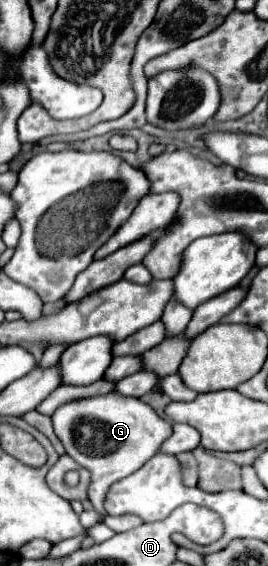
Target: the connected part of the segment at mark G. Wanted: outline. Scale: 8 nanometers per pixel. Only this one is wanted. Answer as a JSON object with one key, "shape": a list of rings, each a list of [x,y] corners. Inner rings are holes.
{"shape":[[[119,392],[63,404],[53,414],[53,428],[57,438],[63,442],[65,452],[91,472],[89,500],[101,520],[107,516],[103,502],[111,484],[137,472],[171,436],[171,422],[157,416],[155,410],[139,398],[121,396]]]}

